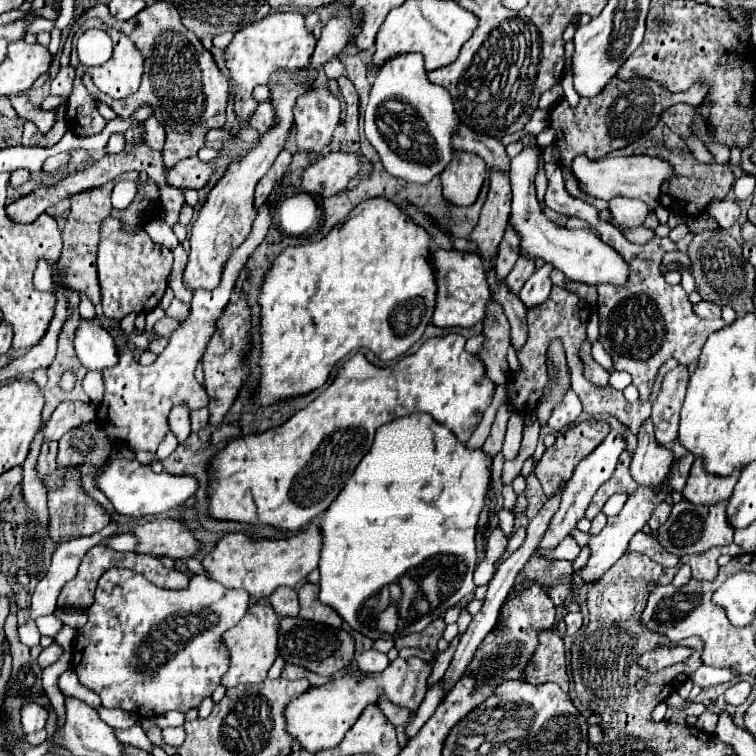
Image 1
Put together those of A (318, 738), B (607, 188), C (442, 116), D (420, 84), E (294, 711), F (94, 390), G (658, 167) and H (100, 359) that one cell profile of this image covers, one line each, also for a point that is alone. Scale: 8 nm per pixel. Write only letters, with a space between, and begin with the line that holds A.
A E
B G
C D
F
H

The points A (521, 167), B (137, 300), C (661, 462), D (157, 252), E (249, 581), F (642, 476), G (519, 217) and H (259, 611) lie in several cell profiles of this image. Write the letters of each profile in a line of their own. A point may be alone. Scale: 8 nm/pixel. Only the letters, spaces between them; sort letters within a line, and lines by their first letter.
A G
B D
C F
E
H

